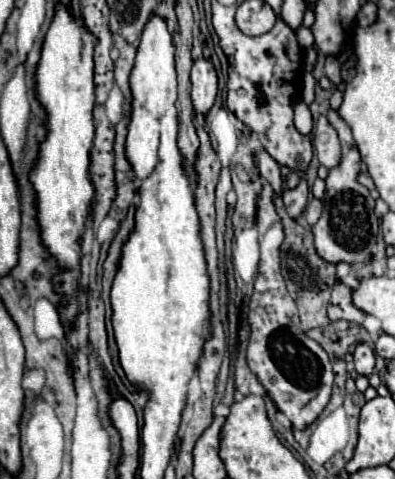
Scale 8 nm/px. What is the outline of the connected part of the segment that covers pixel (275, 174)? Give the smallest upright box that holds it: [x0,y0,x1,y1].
[258,150,282,196]

